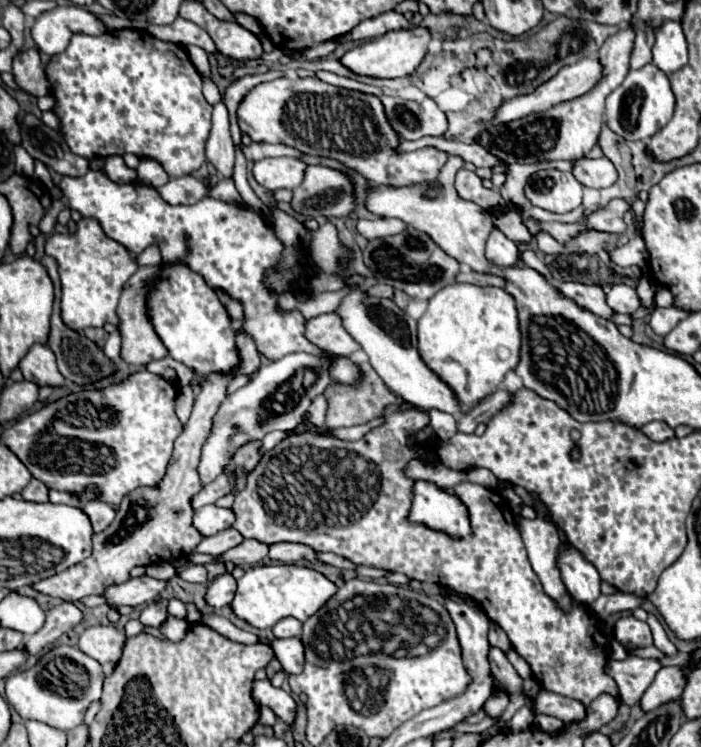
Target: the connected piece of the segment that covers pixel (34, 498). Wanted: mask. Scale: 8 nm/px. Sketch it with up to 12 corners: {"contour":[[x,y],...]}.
{"contour":[[32,478],[20,496],[28,502],[48,502],[48,488]]}

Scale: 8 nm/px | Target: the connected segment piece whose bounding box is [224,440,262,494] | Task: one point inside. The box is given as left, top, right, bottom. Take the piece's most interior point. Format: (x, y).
(243, 461)

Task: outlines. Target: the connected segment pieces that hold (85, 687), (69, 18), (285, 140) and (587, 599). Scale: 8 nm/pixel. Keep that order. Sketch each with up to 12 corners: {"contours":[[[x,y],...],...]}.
{"contours":[[[48,650],[6,678],[24,720],[80,726],[102,694],[100,662]],[[82,6],[42,12],[30,30],[48,56],[66,50],[72,34],[106,32]],[[318,78],[258,84],[254,142],[336,160],[368,182],[434,180],[432,146],[398,152],[376,96]],[[560,546],[562,580],[572,598],[600,596],[596,568],[572,546]]]}

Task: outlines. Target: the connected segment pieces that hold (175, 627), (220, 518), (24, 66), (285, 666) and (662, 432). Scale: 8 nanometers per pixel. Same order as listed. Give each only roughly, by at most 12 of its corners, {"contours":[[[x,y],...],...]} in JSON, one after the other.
{"contours":[[[168,618],[160,624],[172,642],[182,640],[190,624],[186,620]],[[208,504],[194,512],[202,536],[214,536],[234,524],[228,508]],[[38,50],[14,58],[16,86],[30,96],[48,96]],[[300,638],[272,640],[286,674],[300,674],[304,650]],[[648,422],[642,432],[654,442],[674,438],[666,422]]]}

